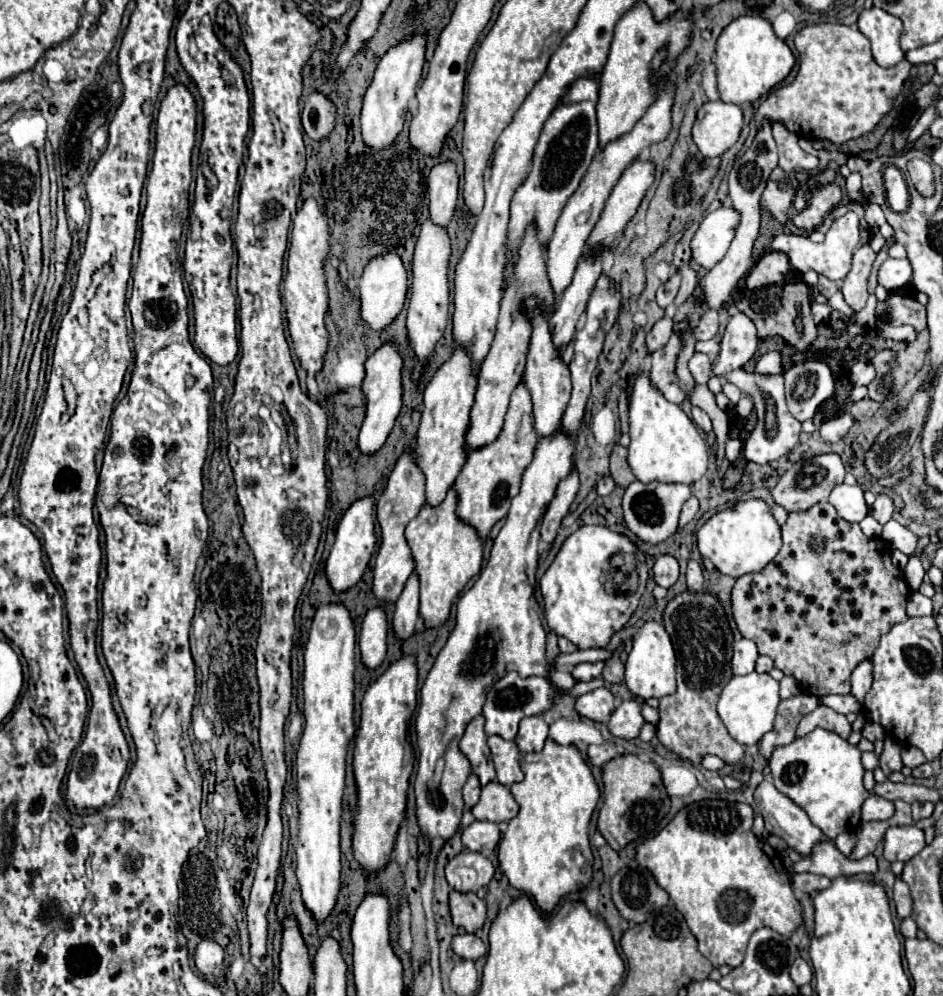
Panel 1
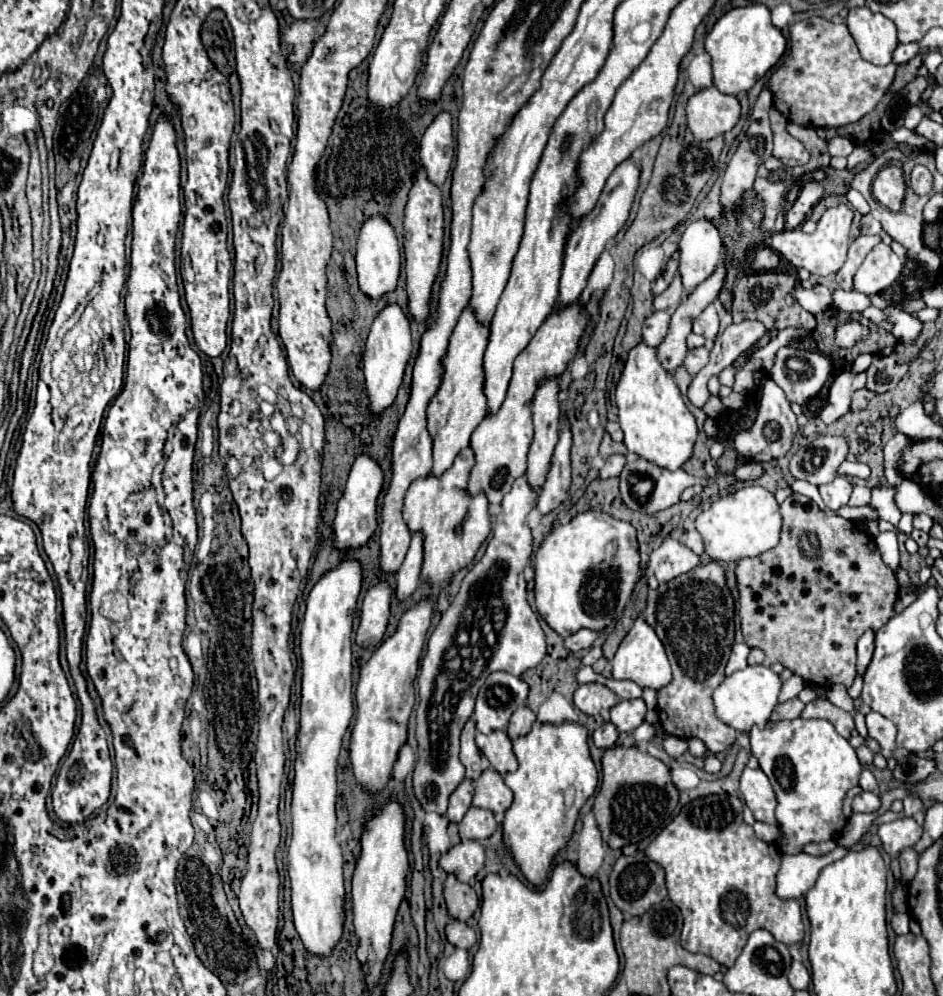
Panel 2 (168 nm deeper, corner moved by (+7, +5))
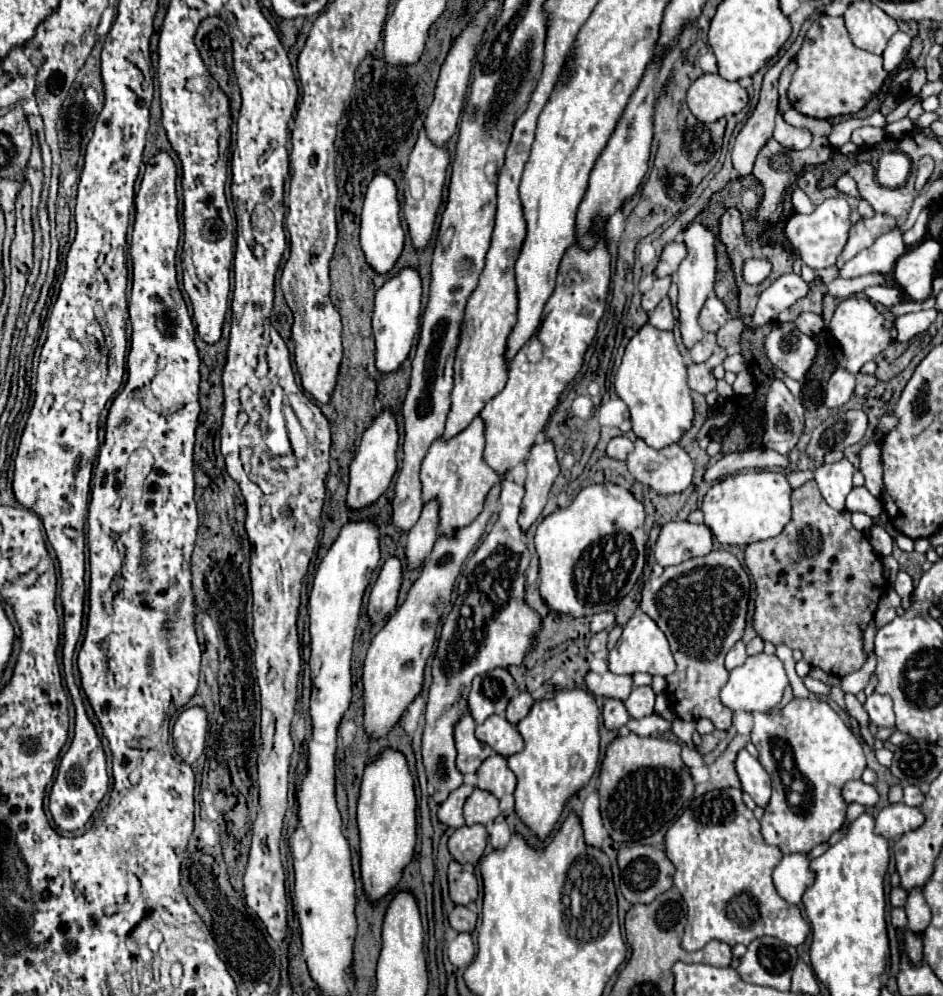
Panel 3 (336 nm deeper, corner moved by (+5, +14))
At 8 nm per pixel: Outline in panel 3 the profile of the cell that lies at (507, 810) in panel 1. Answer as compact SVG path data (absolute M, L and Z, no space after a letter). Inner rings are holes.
M492 754L486 758L480 766L478 774L478 788L494 794L496 798L502 798L506 794L512 794L516 788L516 776L506 766L506 758L500 754Z

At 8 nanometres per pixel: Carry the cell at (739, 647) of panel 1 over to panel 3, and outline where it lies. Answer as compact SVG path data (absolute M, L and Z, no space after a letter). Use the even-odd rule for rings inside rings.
M740 640L740 642L734 644L734 648L732 648L732 650L728 652L728 656L726 656L726 670L732 670L732 668L740 666L746 658L748 658L748 654L746 654L746 644Z

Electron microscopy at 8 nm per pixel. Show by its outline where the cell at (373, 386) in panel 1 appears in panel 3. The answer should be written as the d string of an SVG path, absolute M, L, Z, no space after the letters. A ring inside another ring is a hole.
M414 268L400 270L394 278L390 278L378 292L376 292L376 306L372 314L372 330L376 338L376 368L382 374L390 374L398 370L398 366L408 358L412 348L414 336L418 332L420 320L420 298L422 298L422 284L420 276Z

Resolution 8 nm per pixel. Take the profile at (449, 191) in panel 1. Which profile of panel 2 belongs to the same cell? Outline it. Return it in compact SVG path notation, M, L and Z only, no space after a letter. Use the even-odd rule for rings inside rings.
M448 111L436 115L436 119L424 131L420 141L420 159L430 181L442 185L454 159L452 117Z

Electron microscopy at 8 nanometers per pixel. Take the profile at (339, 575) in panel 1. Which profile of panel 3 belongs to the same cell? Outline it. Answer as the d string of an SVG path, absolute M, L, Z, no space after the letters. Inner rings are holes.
M382 412L372 426L364 432L356 456L350 464L350 482L348 482L348 496L346 506L350 510L360 510L372 506L390 486L392 476L396 472L396 450L398 450L398 428L396 420L390 412Z

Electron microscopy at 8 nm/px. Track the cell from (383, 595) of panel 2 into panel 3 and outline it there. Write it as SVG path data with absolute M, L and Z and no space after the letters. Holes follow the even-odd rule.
M388 558L378 574L378 580L372 586L368 602L368 618L372 624L382 622L396 608L398 590L402 580L402 564L398 558Z

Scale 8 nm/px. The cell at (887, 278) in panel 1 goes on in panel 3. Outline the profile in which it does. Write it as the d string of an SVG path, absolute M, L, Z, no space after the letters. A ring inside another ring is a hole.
M896 228L884 236L880 236L870 248L862 250L856 258L846 262L840 268L842 278L856 278L864 274L888 274L900 254L906 252L902 242L902 232Z

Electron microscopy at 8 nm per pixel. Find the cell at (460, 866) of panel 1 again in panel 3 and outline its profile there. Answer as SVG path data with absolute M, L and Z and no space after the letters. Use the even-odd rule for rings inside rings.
M482 824L462 826L450 836L448 850L456 862L476 864L484 854L486 842L488 842L488 832Z

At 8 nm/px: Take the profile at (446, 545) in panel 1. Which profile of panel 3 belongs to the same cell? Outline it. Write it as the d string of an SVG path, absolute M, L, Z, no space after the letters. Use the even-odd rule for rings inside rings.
M478 418L472 420L472 424L454 436L452 440L438 438L420 468L420 480L422 480L422 500L424 504L430 500L438 500L440 504L440 522L438 522L438 534L440 536L456 536L460 528L470 526L480 512L484 510L486 496L500 482L498 474L482 460L484 450L484 422Z

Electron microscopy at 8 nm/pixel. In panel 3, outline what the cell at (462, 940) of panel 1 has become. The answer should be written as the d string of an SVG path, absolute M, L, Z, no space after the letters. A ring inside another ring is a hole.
M456 906L448 914L448 922L456 932L472 932L476 926L476 914L470 912L466 906Z

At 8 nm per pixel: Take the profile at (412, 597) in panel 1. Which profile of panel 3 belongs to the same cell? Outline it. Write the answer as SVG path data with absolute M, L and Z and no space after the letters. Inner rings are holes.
M432 500L424 504L420 520L408 532L408 538L406 538L408 570L416 570L426 560L438 536L436 528L438 528L438 502Z

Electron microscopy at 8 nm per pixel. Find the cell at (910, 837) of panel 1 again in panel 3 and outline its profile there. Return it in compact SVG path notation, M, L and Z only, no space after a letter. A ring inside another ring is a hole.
M890 804L888 808L880 810L876 816L876 834L898 840L902 834L912 832L924 824L924 814L918 808L900 804Z

